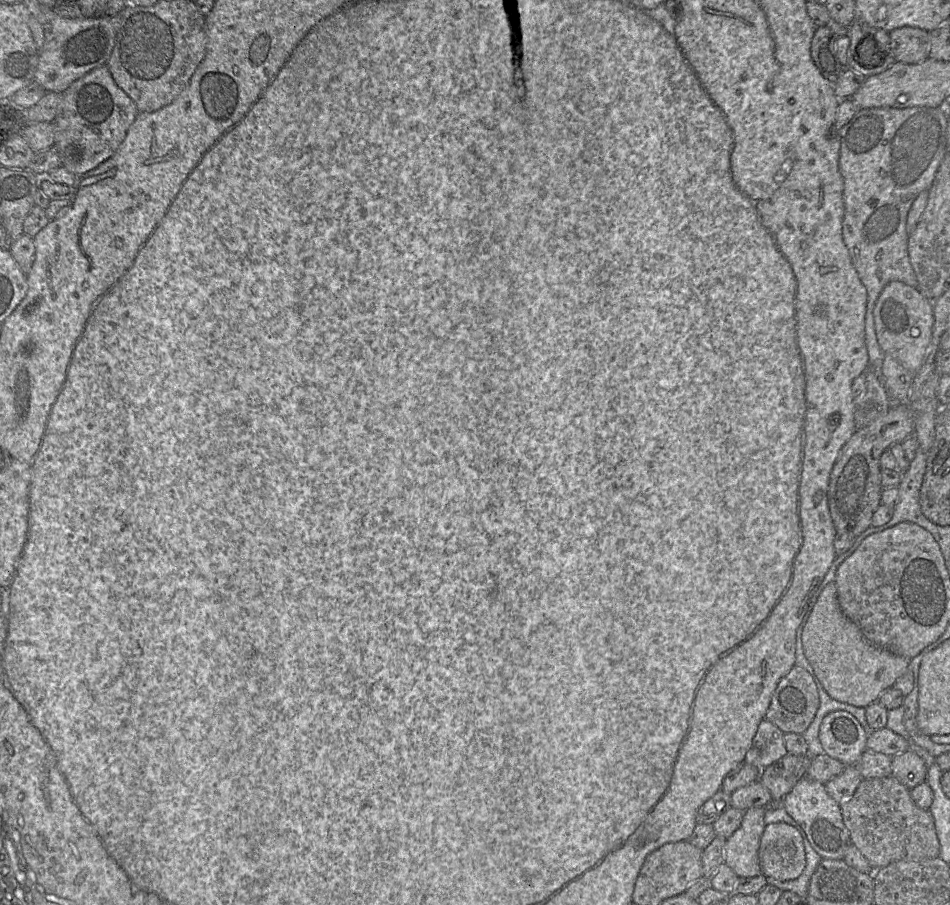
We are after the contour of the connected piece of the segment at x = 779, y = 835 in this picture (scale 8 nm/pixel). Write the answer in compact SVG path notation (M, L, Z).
M784 822L765 826L759 845L761 874L779 881L794 880L806 865L801 835Z

